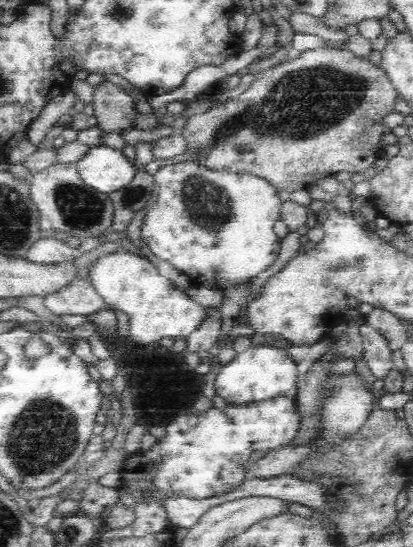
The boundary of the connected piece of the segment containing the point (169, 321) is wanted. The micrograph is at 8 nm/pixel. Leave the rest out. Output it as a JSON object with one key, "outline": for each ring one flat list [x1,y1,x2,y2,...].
{"outline":[[124,249,97,257,84,270,84,277,109,305,109,310,123,311,129,317,130,337,139,345,159,342,163,337,173,341,186,340,210,317,204,305,193,301,183,290,176,288,171,280,161,276,147,257]]}

